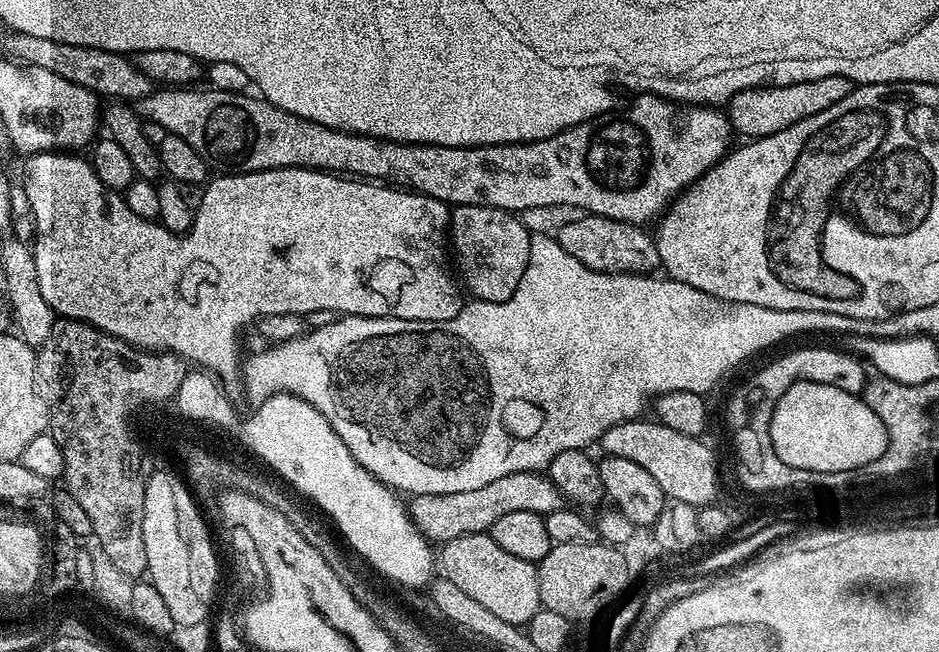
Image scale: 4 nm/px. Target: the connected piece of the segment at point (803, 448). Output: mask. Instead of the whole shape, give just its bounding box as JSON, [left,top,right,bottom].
[770,380,884,472]

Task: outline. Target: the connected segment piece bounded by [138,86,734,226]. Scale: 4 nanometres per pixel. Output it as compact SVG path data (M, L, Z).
M164 86L159 90L153 90L149 96L142 98L138 102L138 111L144 120L158 122L158 126L166 129L169 136L180 136L182 142L190 142L190 146L194 146L194 150L198 150L198 154L202 154L204 161L213 169L220 168L216 170L219 170L221 173L261 172L262 170L270 170L271 168L313 168L319 172L347 174L349 177L363 178L369 182L387 182L389 185L398 188L420 192L423 196L440 200L449 206L458 204L490 206L491 208L501 208L513 214L524 214L527 208L580 208L576 210L584 214L605 216L611 220L621 220L627 224L647 225L647 220L653 219L652 221L655 221L681 192L685 192L695 180L702 178L702 174L706 174L706 170L710 170L723 156L728 155L730 145L733 143L731 140L732 138L734 139L734 131L729 117L719 107L681 104L665 100L663 96L653 96L651 94L637 95L637 100L629 108L621 107L619 110L603 112L601 116L596 116L593 120L587 120L578 126L570 126L566 130L555 132L550 138L542 138L534 142L526 142L525 144L483 144L482 146L438 146L437 144L394 142L393 140L383 140L377 136L363 136L357 132L339 132L330 126L322 126L318 122L310 122L298 114L290 114L290 110L275 108L268 100L257 98L252 94L245 94L244 92L220 92L211 86L200 87Z

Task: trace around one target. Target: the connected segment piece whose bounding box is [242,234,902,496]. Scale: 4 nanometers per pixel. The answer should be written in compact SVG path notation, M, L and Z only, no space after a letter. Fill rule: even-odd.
M533 235L530 242L530 262L516 293L506 302L486 302L473 299L472 304L465 303L460 313L454 318L442 322L418 322L417 320L399 320L393 316L345 316L341 315L333 324L324 324L305 336L296 336L293 340L284 340L257 356L252 356L242 364L242 390L252 399L253 405L268 400L282 392L291 392L294 396L317 408L326 418L326 422L338 434L340 441L354 454L354 458L370 474L397 493L421 496L422 494L458 494L462 490L478 490L494 478L519 472L540 472L562 450L575 448L587 449L601 439L610 426L618 426L627 420L639 420L645 415L644 407L653 398L665 396L668 392L708 391L727 374L731 368L739 366L743 360L751 358L755 352L784 340L787 336L796 336L799 332L849 332L866 338L890 340L901 335L902 330L891 320L863 320L846 318L842 314L826 314L814 310L770 310L753 304L732 304L729 300L719 300L686 282L678 282L667 274L641 274L638 272L599 272L590 270L578 262L571 254L566 254L557 242L555 235Z

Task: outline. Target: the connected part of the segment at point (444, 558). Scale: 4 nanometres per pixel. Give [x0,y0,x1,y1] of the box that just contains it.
[438,534,540,626]

